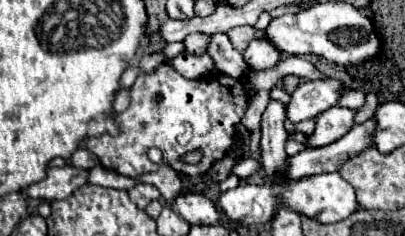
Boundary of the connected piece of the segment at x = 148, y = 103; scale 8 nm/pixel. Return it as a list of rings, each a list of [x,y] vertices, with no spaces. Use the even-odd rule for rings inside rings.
[[[160,63],[154,71],[142,73],[132,85],[132,103],[124,113],[118,115],[122,133],[116,137],[102,135],[88,139],[86,149],[90,149],[106,169],[126,177],[140,177],[144,173],[158,171],[158,165],[148,159],[148,149],[158,147],[166,165],[178,173],[184,171],[190,179],[198,179],[210,169],[214,161],[222,159],[232,147],[232,141],[236,141],[236,125],[244,117],[248,101],[250,99],[240,79],[220,73],[218,77],[192,81],[182,77],[170,63]],[[156,95],[162,99],[156,101]],[[186,125],[192,125],[192,139],[186,145],[180,145],[178,135],[184,133]],[[196,149],[202,153],[202,161],[196,165],[184,163],[182,155]]]

